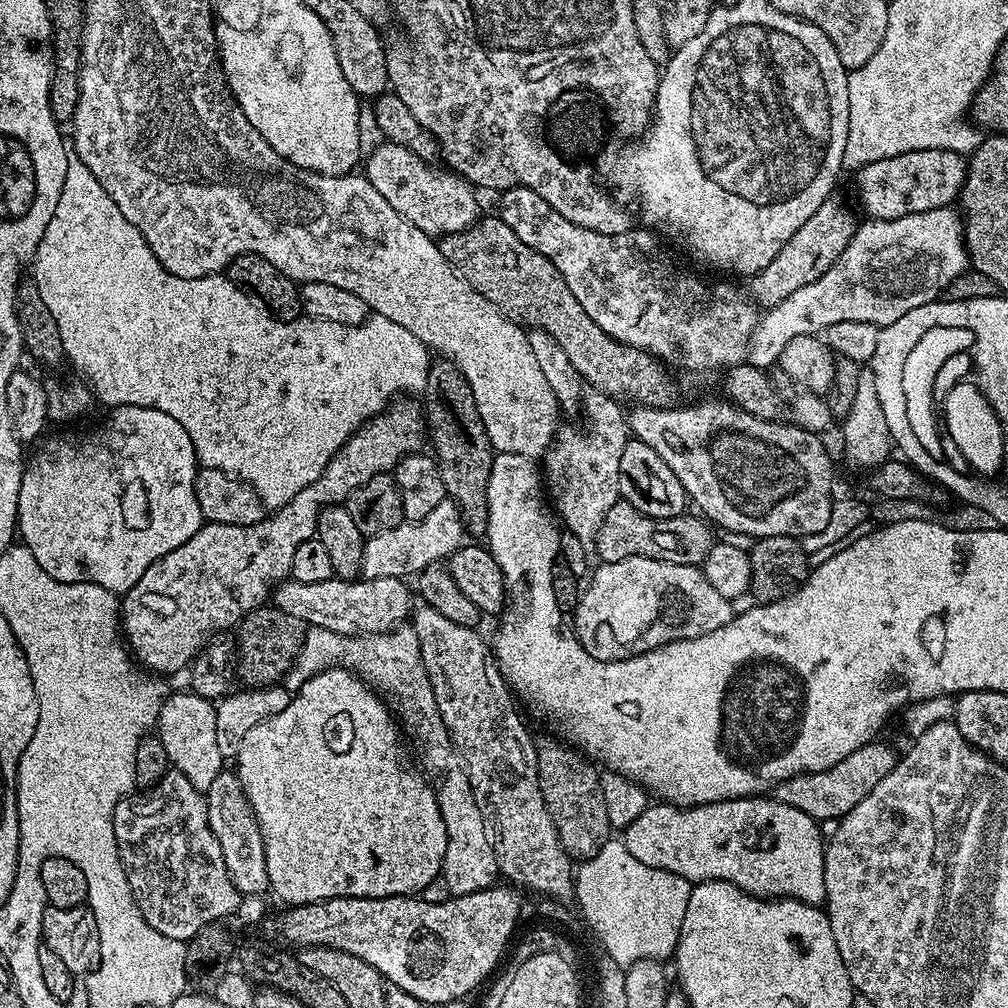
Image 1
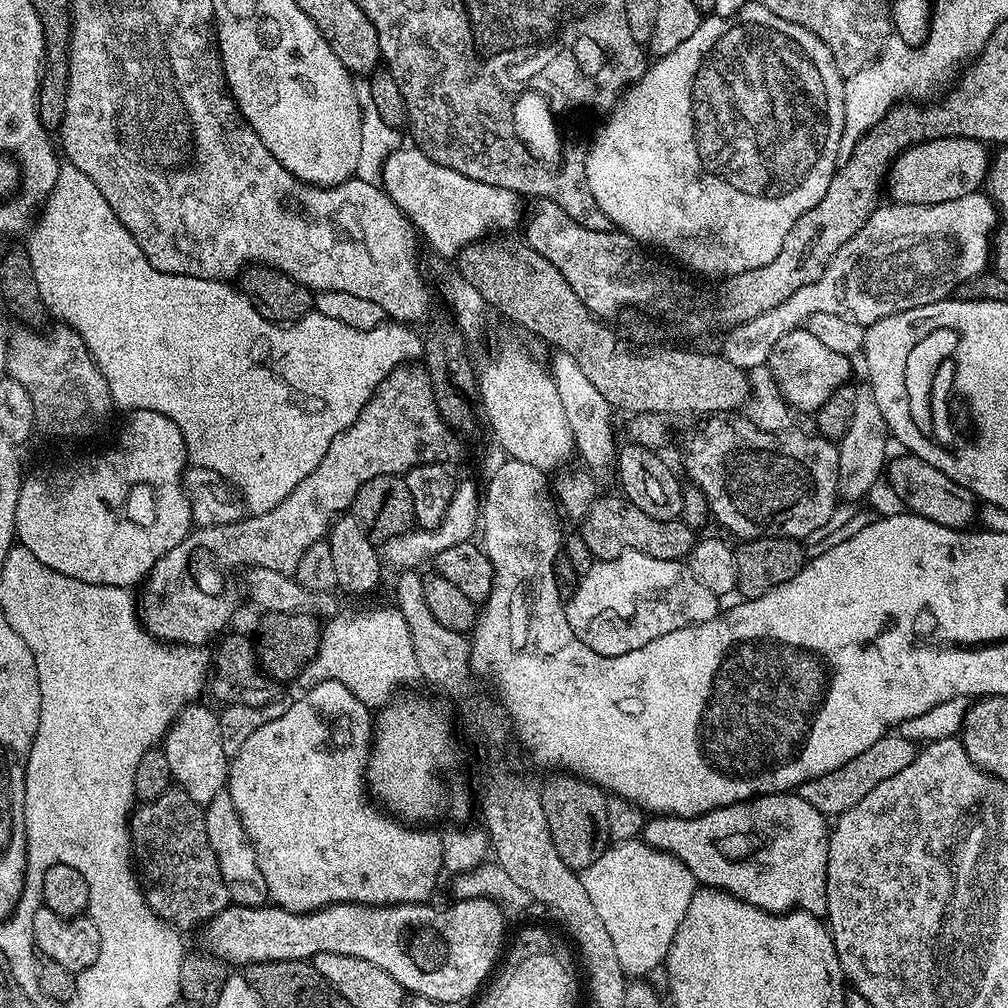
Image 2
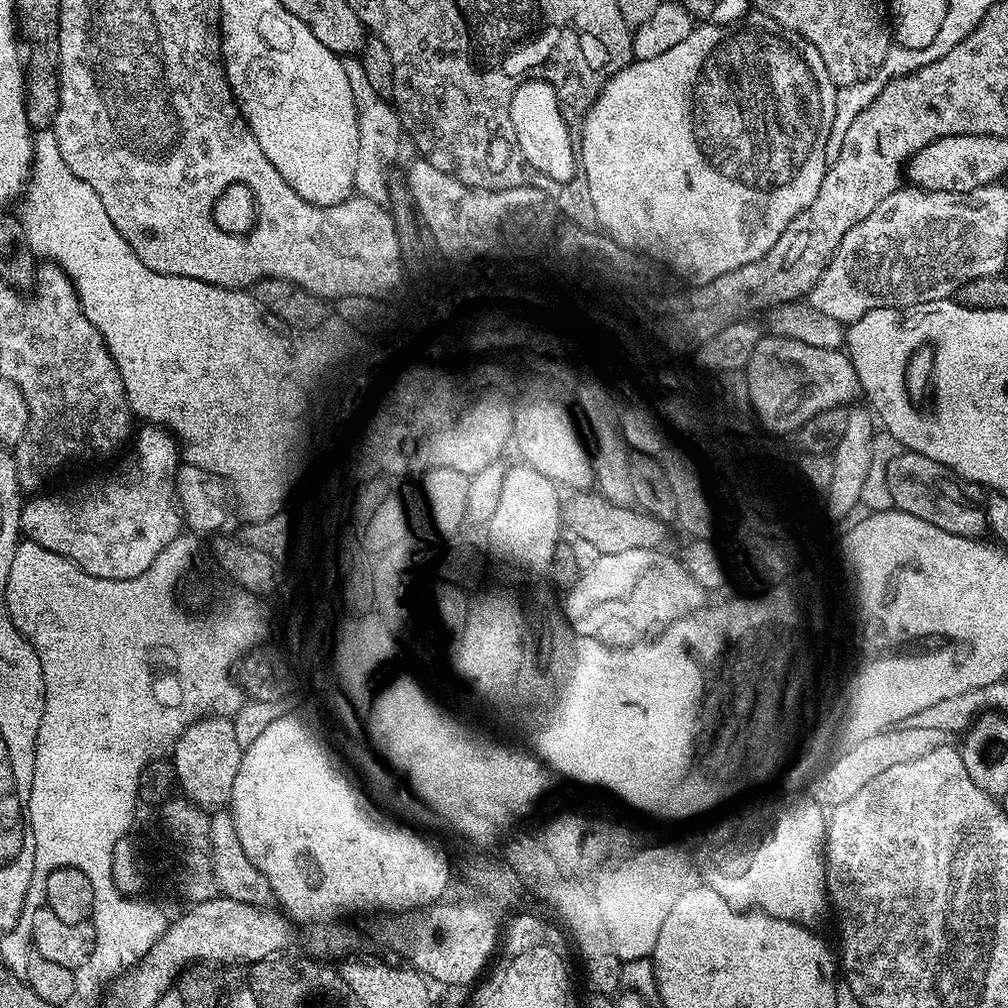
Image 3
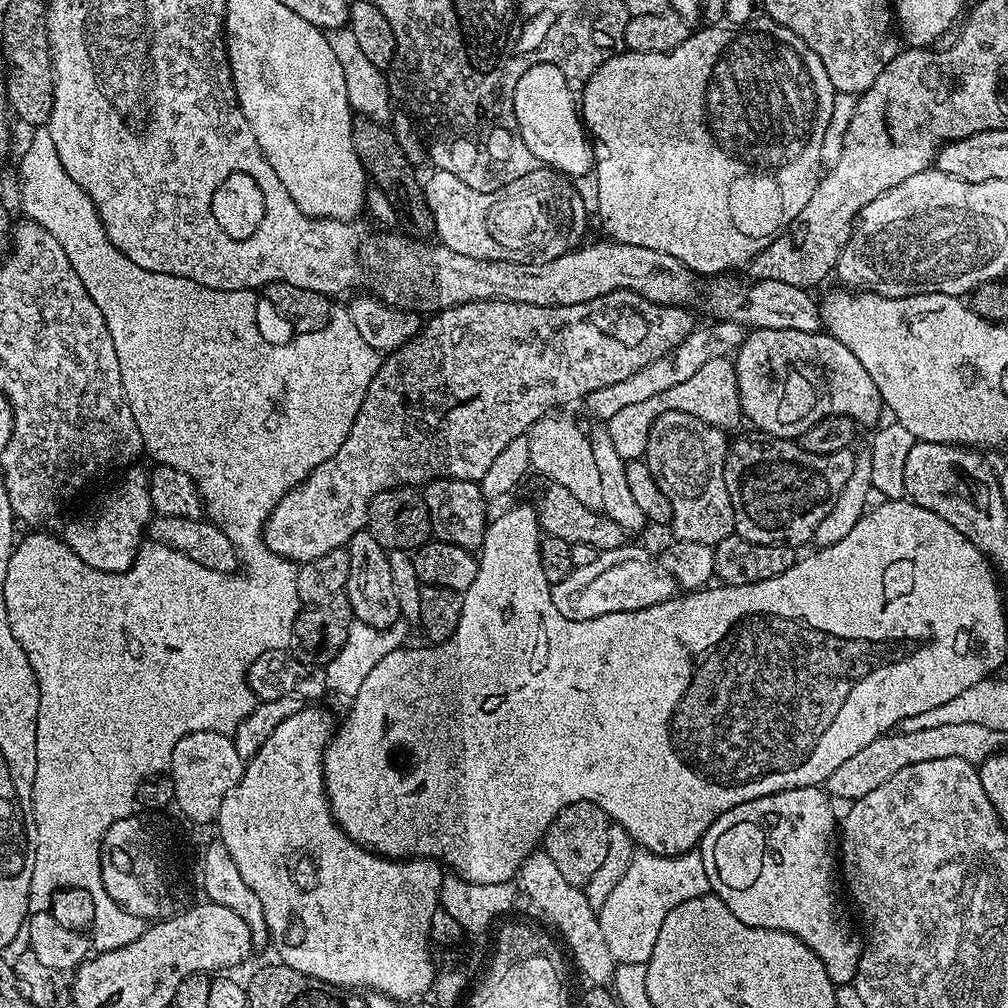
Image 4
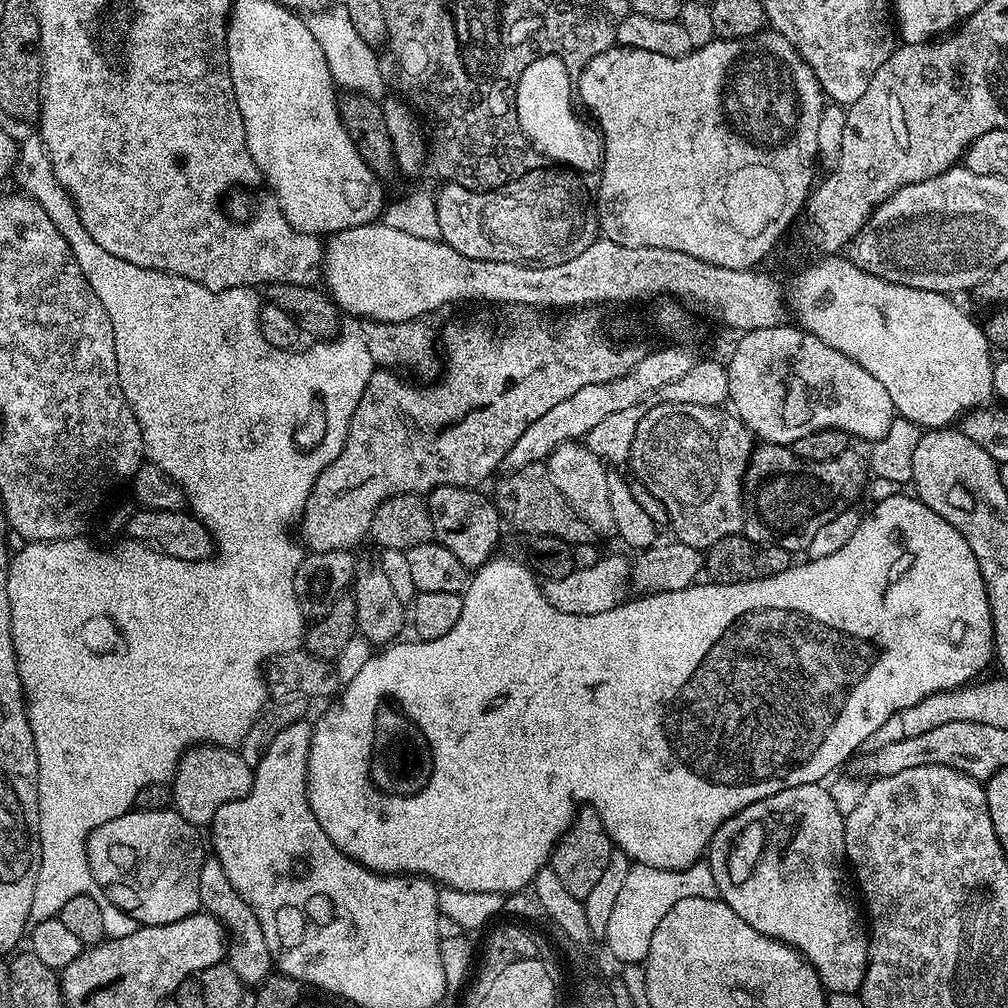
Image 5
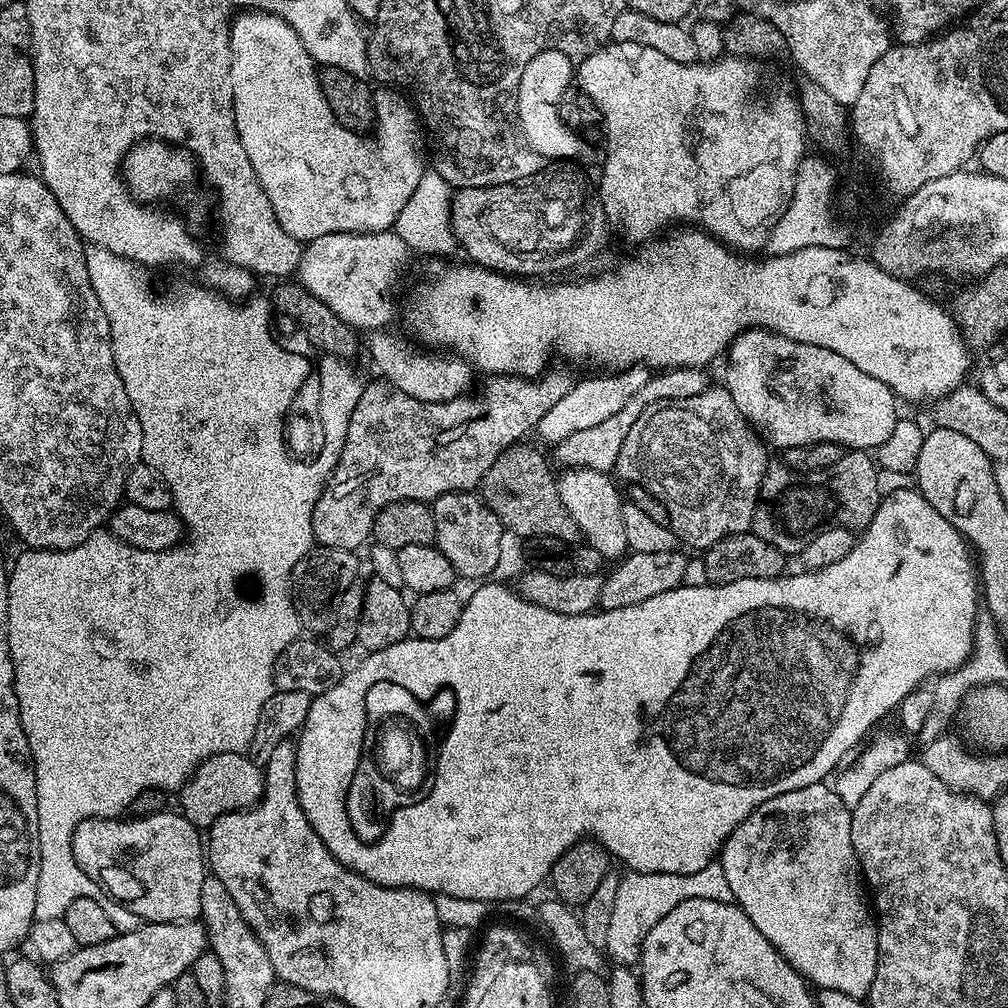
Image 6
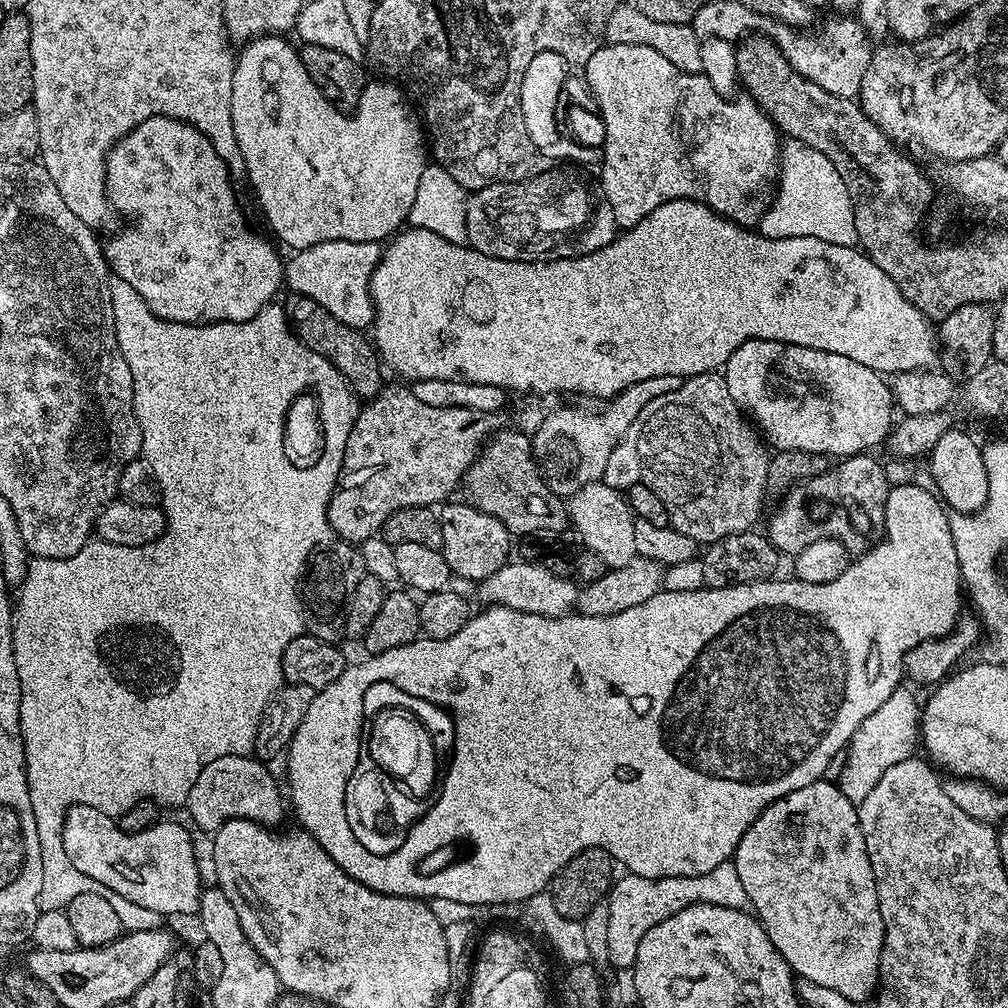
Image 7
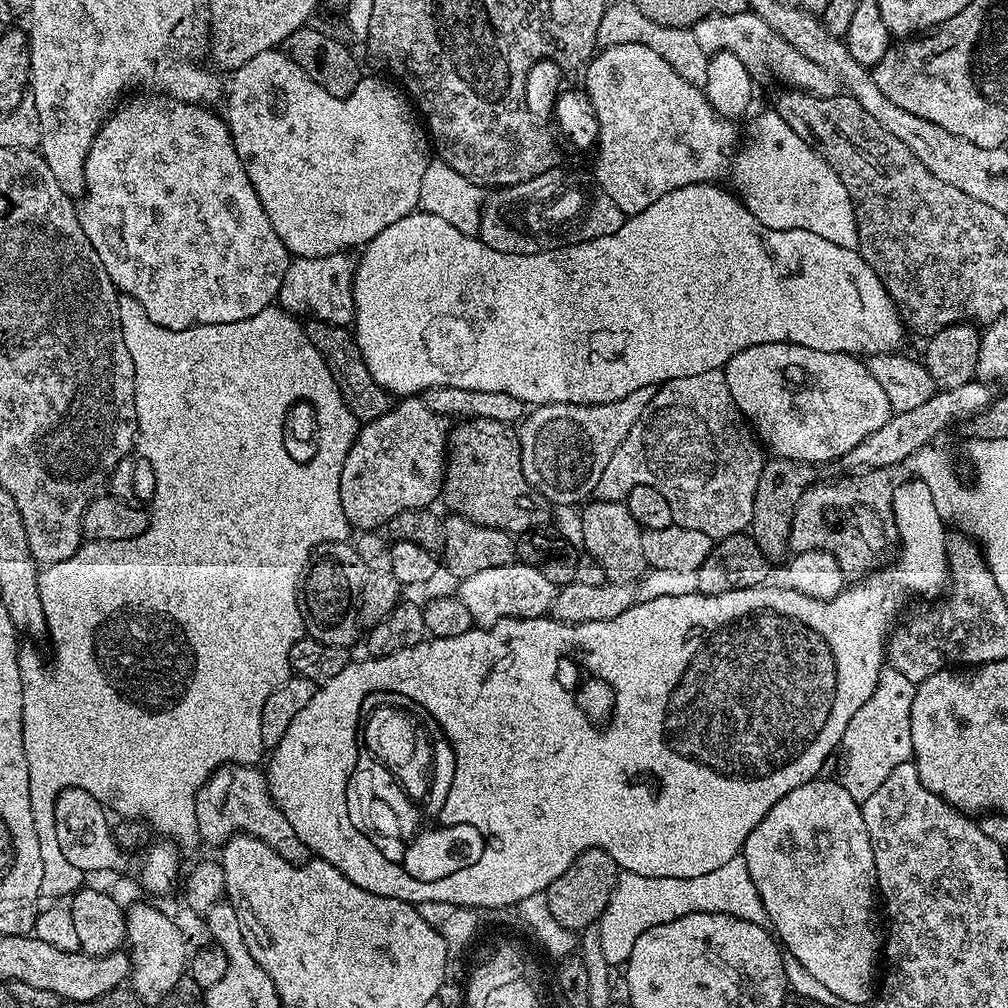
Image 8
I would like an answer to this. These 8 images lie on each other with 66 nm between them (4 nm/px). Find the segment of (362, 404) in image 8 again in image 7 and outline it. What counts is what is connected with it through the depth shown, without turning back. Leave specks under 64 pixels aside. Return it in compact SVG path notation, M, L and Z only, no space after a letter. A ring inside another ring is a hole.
M295 294L287 298L289 300L288 304L286 303L286 315L294 325L294 331L301 342L310 350L324 353L328 361L342 373L353 394L361 401L367 402L373 396L379 396L382 391L382 361L376 354L373 341L369 337L367 340L361 329L346 326L346 322L338 322L338 318L334 318L330 310L318 306L318 302Z

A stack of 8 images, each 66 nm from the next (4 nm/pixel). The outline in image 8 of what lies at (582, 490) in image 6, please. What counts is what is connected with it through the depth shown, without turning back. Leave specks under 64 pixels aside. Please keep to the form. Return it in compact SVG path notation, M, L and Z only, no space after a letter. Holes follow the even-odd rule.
M593 499L588 506L589 508L580 516L580 536L584 539L583 551L600 563L609 581L618 584L639 581L646 571L642 550L643 531L630 514L627 503Z

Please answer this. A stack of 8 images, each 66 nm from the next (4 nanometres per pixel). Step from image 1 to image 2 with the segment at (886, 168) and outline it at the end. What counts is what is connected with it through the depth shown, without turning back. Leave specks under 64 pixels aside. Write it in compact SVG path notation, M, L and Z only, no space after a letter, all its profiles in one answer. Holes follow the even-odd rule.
M943 136L937 140L922 140L919 144L905 148L892 161L886 177L886 192L897 204L937 204L960 200L966 194L981 191L988 177L988 162L990 159L989 145L983 140L971 140L965 136Z

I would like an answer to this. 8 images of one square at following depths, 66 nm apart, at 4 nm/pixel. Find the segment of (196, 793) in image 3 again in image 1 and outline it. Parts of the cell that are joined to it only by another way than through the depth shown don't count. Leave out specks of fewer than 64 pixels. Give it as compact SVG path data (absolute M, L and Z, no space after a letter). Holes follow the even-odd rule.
M184 690L160 704L158 735L162 746L166 746L168 763L173 769L181 771L190 780L191 785L203 794L207 793L210 782L214 782L214 778L218 778L218 774L226 768L226 753L218 750L215 721L216 704L196 696L191 690Z

